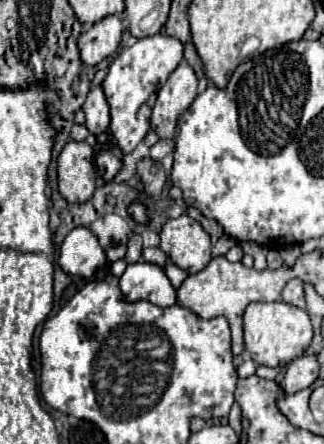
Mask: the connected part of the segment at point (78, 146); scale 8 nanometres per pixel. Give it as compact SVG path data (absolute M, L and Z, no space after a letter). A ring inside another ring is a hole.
M69 141L63 147L57 159L57 183L61 197L69 203L83 203L93 197L97 185L97 173L93 165L93 147L87 141Z

